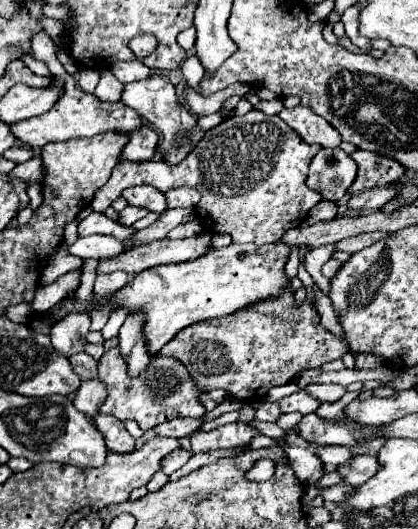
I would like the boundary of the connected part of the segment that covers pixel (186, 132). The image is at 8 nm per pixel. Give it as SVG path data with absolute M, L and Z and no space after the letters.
M154 73L148 79L126 83L124 91L122 91L122 103L132 107L142 119L150 121L154 127L158 127L158 131L162 133L158 153L160 153L162 161L166 161L170 165L182 163L182 159L186 159L186 155L192 153L194 147L198 145L198 141L204 137L204 131L198 127L198 117L192 115L186 107L178 105L176 89L164 75Z

